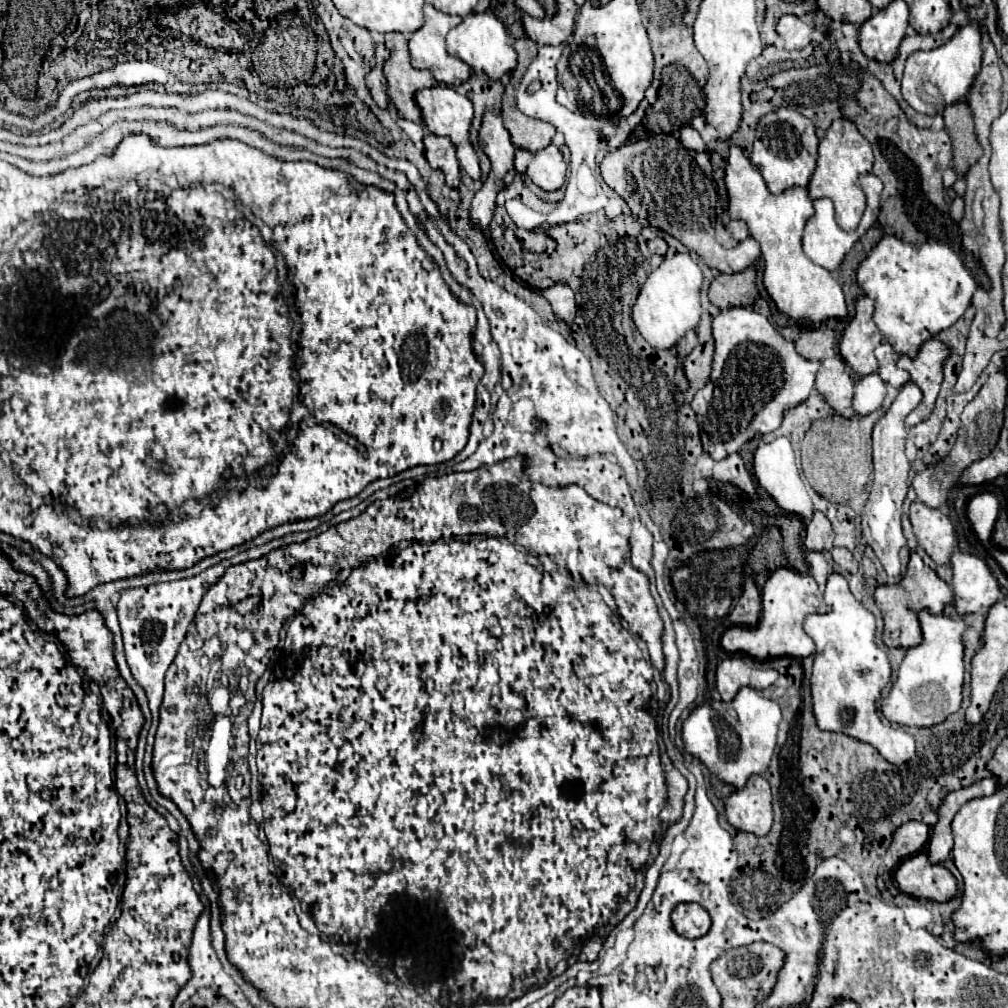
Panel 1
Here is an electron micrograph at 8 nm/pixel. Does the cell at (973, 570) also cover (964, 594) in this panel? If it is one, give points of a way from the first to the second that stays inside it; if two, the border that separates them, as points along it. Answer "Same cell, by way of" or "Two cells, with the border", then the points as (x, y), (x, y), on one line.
Same cell, by way of (970, 582)

